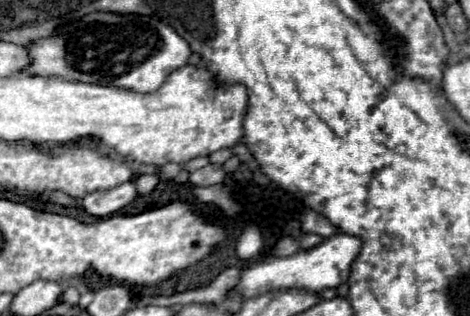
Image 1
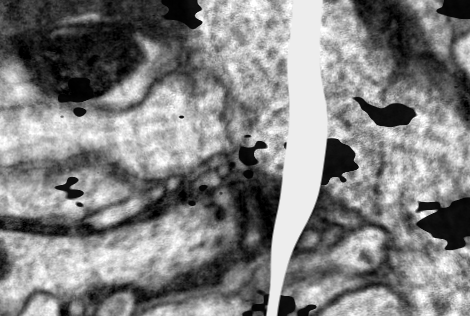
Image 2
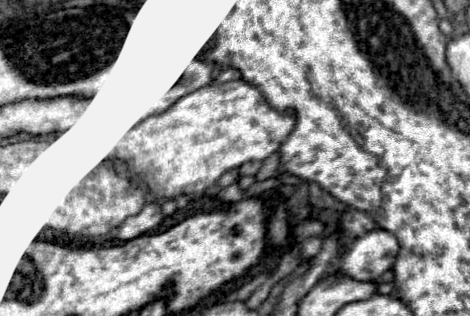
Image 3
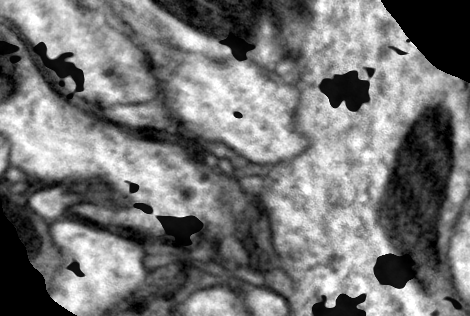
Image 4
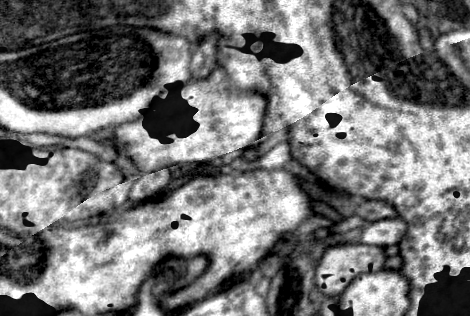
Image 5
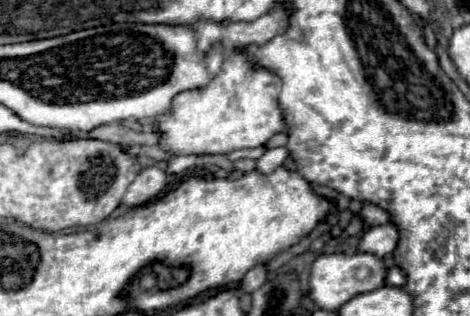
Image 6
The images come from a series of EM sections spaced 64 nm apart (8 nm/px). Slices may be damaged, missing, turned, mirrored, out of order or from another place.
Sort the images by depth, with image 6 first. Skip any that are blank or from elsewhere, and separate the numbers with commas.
6, 5, 4, 3, 2, 1

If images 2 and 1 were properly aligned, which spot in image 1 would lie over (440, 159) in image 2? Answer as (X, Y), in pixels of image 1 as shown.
(431, 182)

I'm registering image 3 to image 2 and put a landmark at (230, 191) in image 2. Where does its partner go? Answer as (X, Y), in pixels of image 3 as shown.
(251, 203)

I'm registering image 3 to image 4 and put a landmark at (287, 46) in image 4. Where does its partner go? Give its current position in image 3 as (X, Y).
(218, 59)

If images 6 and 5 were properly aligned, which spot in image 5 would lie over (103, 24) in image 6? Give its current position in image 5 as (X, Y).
(94, 26)

